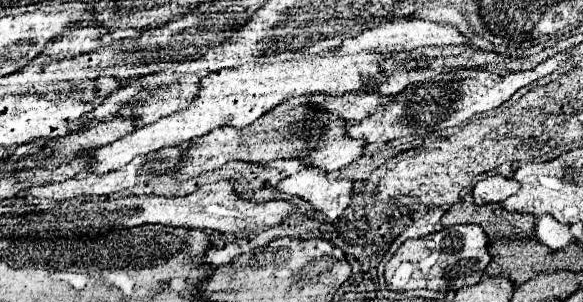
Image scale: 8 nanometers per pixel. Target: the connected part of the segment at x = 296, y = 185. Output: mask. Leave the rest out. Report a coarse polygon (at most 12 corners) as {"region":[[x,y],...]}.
{"region":[[305,167],[277,193],[303,197],[333,221],[353,181]]}

